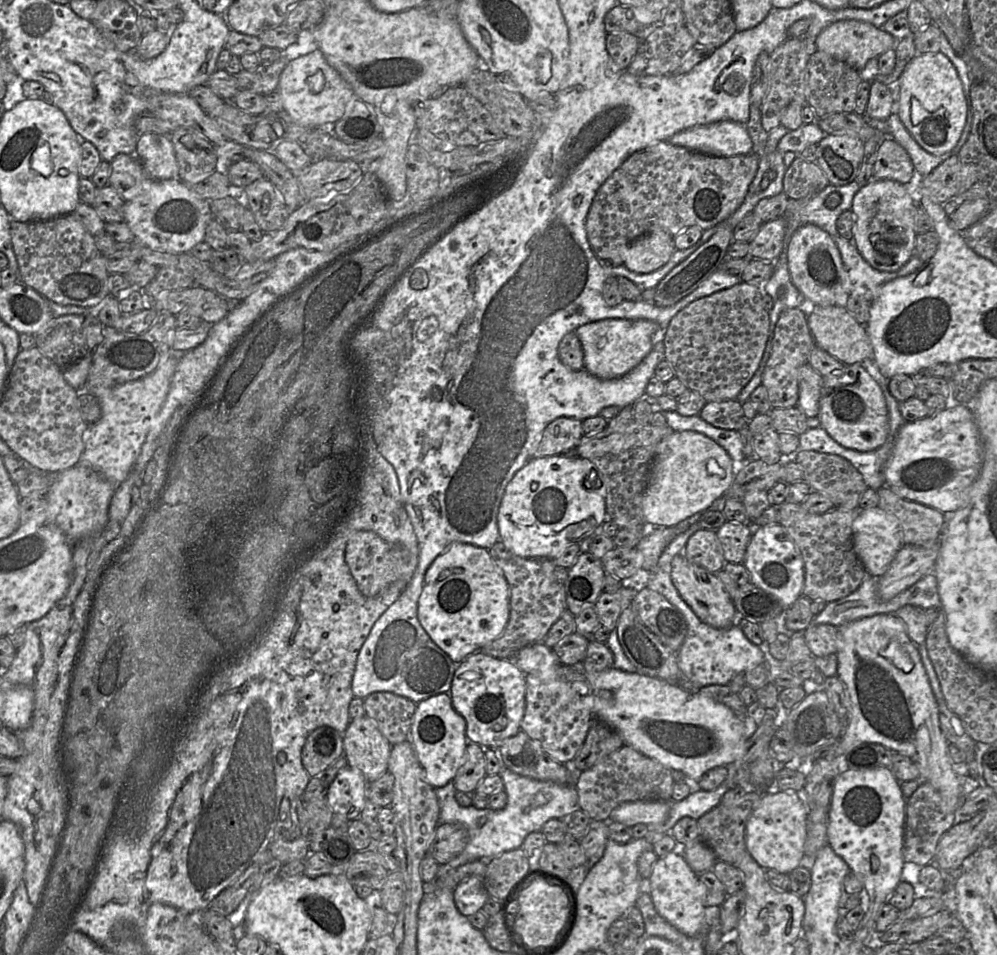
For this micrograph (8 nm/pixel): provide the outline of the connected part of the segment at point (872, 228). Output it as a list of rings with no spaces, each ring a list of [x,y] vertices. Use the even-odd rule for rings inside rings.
[[[873,179],[856,193],[851,207],[855,214],[851,241],[873,268],[897,271],[915,253],[915,209],[910,189],[893,180]]]

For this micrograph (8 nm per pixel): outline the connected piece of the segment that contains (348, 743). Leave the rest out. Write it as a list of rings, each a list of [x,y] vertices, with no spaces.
[[[367,716],[351,720],[343,734],[344,757],[367,783],[388,772],[392,745]]]

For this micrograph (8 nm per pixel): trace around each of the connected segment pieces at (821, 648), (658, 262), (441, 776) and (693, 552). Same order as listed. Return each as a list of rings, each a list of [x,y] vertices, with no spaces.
[[[811,623],[804,631],[806,645],[814,657],[836,654],[840,648],[840,633],[836,626]]]
[[[655,229],[626,246],[623,265],[635,273],[651,273],[663,267],[675,250],[674,236]]]
[[[441,693],[417,703],[410,742],[424,770],[425,779],[434,789],[453,782],[462,766],[470,743],[466,736],[466,726],[465,719],[454,709],[449,693]]]
[[[704,528],[691,535],[685,545],[683,555],[690,562],[707,569],[711,573],[722,570],[726,564],[716,531]]]

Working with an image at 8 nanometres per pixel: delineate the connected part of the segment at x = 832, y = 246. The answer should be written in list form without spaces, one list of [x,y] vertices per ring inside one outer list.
[[[800,225],[786,246],[788,269],[794,285],[814,305],[845,307],[851,282],[834,237],[818,226]]]

